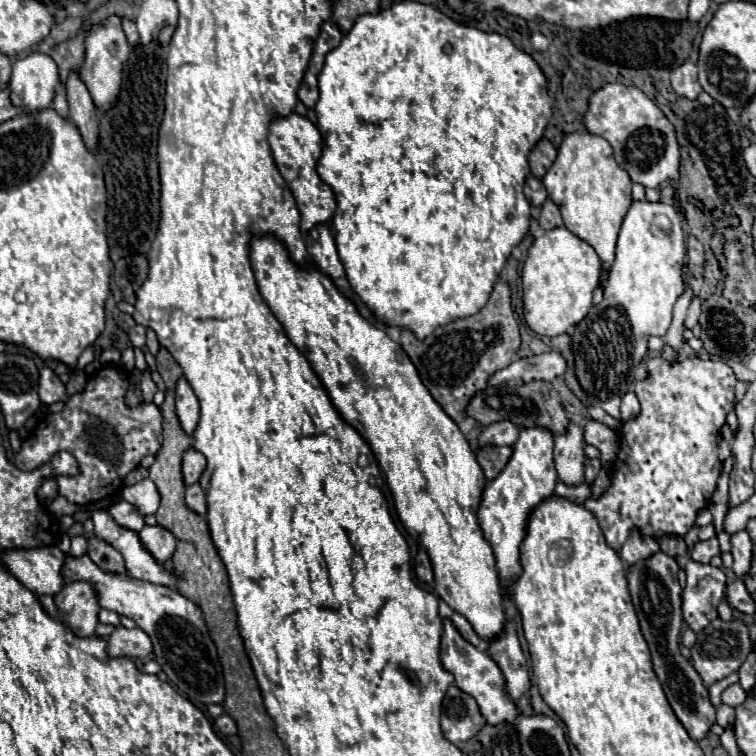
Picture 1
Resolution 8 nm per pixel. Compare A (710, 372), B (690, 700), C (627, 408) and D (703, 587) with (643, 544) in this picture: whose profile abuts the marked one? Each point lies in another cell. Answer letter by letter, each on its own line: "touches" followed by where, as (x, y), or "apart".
A: touches (638, 533)
B: touches (644, 560)
C: apart
D: apart

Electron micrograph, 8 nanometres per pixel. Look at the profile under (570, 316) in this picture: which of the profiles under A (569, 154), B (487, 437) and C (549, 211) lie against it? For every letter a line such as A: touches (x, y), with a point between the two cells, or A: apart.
A: touches (586, 242)
B: apart
C: touches (554, 228)

